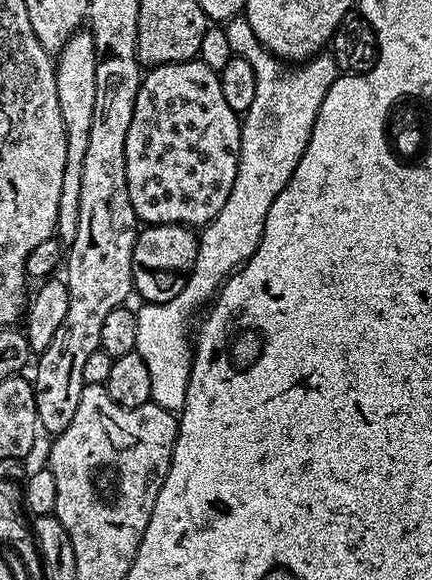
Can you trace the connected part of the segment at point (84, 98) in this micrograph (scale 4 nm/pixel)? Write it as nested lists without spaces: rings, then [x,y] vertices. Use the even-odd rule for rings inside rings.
[[[81,28],[70,36],[55,61],[58,84],[58,108],[62,108],[62,124],[66,124],[66,172],[62,176],[62,196],[58,196],[58,220],[55,237],[61,243],[71,244],[74,232],[78,232],[78,204],[82,196],[82,160],[86,160],[86,143],[90,140],[90,123],[94,120],[94,96],[96,95],[96,53],[94,40],[87,29]]]

